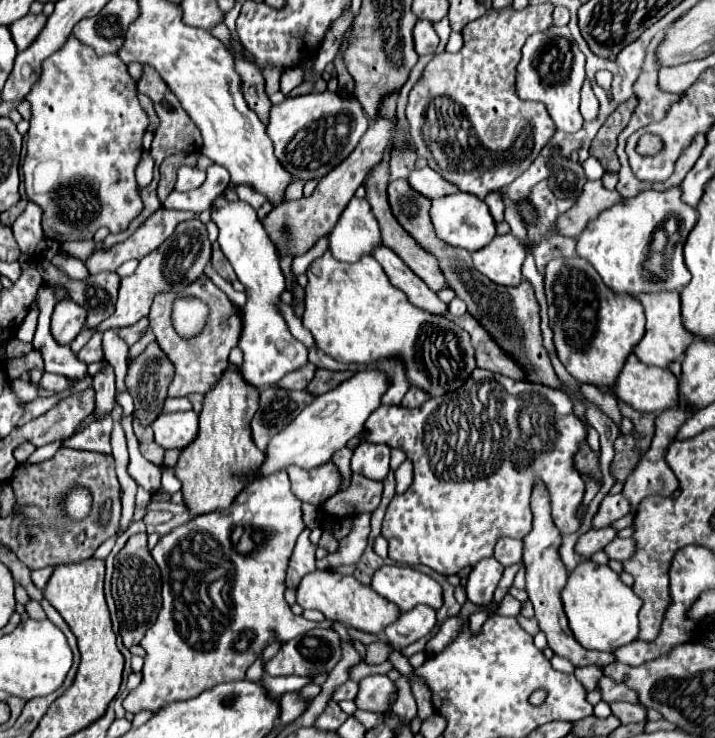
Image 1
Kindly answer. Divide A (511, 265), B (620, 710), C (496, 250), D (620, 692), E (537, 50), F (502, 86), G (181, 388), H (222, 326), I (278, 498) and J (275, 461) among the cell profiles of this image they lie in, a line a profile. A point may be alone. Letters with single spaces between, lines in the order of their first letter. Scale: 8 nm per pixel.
A C
B
D
E
F
G H
I
J

